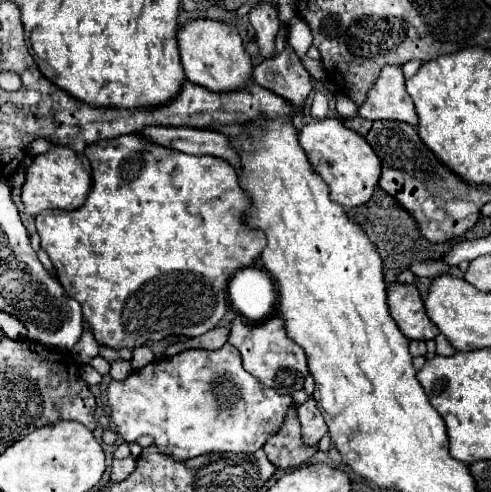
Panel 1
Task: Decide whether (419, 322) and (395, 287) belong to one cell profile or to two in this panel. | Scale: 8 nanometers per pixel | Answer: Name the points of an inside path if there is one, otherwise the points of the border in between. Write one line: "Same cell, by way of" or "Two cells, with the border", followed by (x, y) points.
Same cell, by way of (404, 312)

